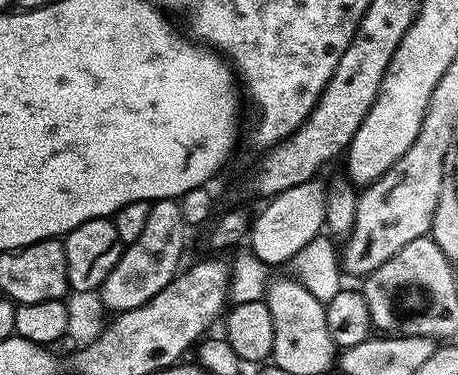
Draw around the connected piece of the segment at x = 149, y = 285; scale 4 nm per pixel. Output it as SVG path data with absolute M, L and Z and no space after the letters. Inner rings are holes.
M178 199L154 201L149 210L149 222L145 222L145 231L137 237L137 242L124 247L117 266L109 270L109 278L105 278L99 287L98 294L104 309L111 314L128 312L149 302L153 294L161 294L184 263L183 243L187 240L187 232L189 225L183 221Z

